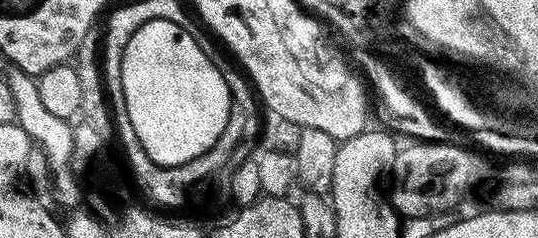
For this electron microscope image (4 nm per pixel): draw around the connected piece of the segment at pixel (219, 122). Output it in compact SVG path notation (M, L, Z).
M151 21L142 27L138 27L138 31L134 31L134 35L127 37L123 45L124 58L119 58L118 63L122 67L122 91L126 95L126 113L130 123L134 123L134 131L138 135L140 146L144 148L146 155L150 155L150 159L154 159L154 163L159 165L185 165L190 159L200 157L210 146L216 143L218 138L225 136L228 117L234 112L232 93L228 90L227 79L220 74L220 69L216 66L217 62L205 53L203 44L197 38L187 33L176 21Z

